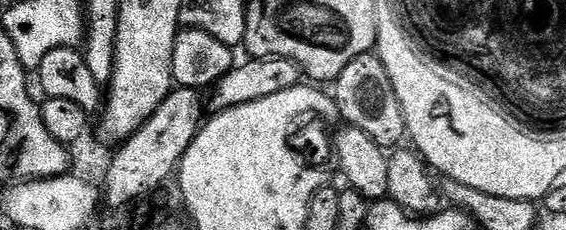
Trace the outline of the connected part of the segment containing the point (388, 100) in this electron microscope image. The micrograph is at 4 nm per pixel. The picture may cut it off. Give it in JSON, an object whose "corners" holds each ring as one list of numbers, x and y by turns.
{"corners":[[374,52,360,54,360,58,352,58,348,66,332,81,332,99,338,108,338,116,346,119,351,128,364,130,376,146,383,150,394,150,407,139,404,110,400,110,400,98,396,98,396,90,392,90,392,78,388,78,388,70,384,70,384,62]]}

